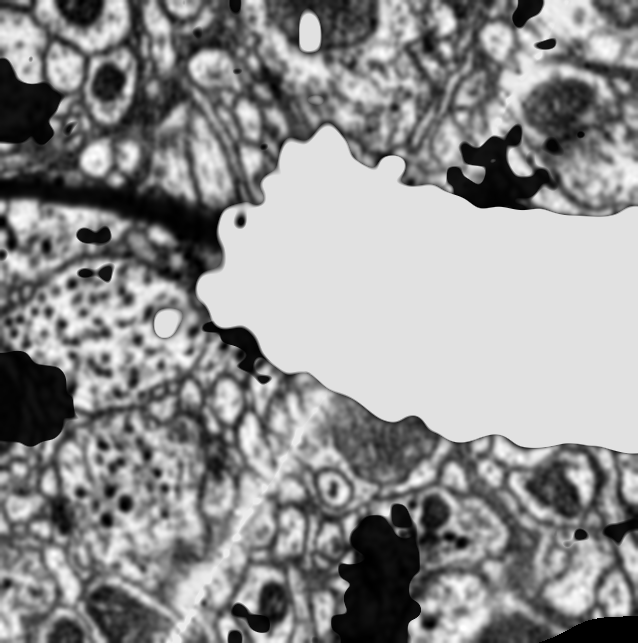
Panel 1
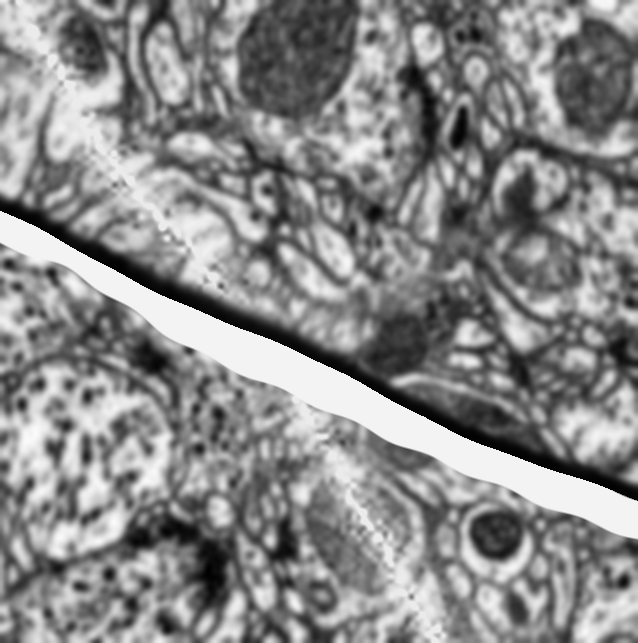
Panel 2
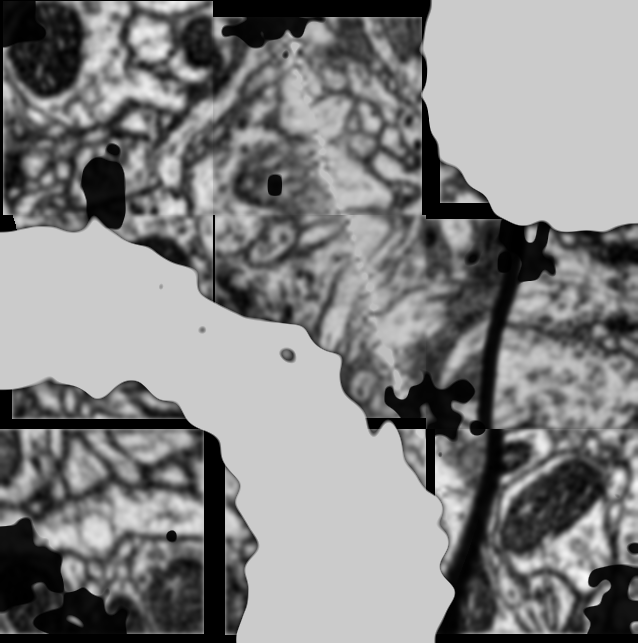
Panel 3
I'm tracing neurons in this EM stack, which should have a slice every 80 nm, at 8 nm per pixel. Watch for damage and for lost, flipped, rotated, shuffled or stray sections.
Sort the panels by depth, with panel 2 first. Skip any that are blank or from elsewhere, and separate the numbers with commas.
2, 1, 3

